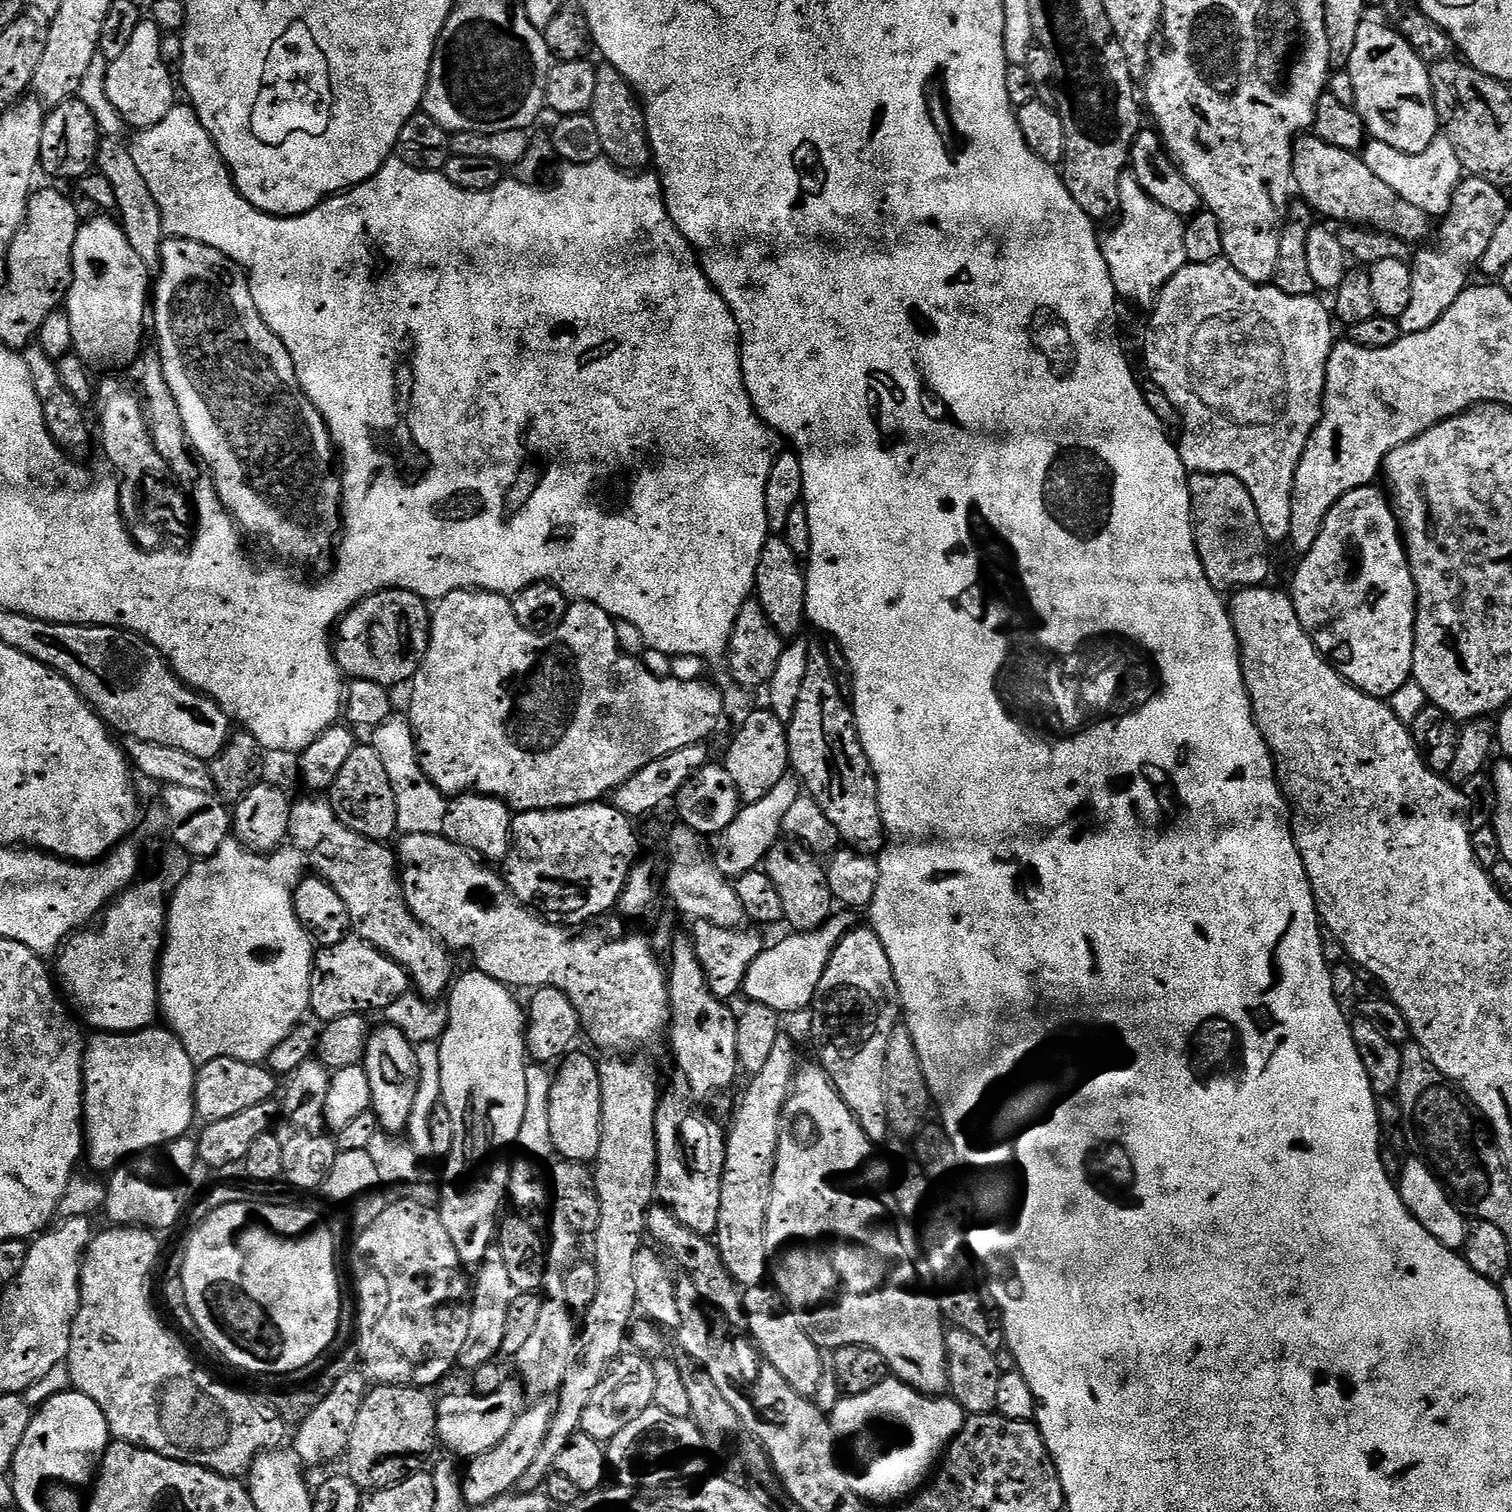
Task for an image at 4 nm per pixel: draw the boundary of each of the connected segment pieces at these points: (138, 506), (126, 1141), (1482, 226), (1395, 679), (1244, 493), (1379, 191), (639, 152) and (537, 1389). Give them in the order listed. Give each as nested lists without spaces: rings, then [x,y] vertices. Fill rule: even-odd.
[[[104,380],[98,384],[98,404],[99,400],[98,444],[100,440],[109,462],[121,476],[120,512],[132,539],[141,548],[154,550],[161,547],[170,536],[180,538],[187,530],[189,533],[189,518],[192,518],[194,510],[190,496],[188,500],[186,486],[158,454],[158,450],[154,450],[154,442],[148,433],[148,423],[144,420],[144,410],[137,393],[133,389],[131,392],[120,380]]]
[[[153,1026],[144,1028],[141,1032],[102,1032],[93,1035],[87,1041],[84,1049],[84,1139],[86,1141],[86,1164],[92,1168],[97,1168],[105,1174],[121,1167],[129,1158],[139,1157],[141,1154],[151,1153],[153,1150],[163,1149],[165,1146],[189,1135],[192,1123],[197,1123],[196,1099],[194,1090],[196,1089],[197,1065],[192,1063],[190,1054],[186,1054],[186,1046],[182,1046],[180,1039],[173,1032],[168,1031],[164,1026]]]
[[[1465,175],[1452,199],[1448,213],[1439,221],[1440,237],[1433,248],[1424,248],[1411,257],[1412,288],[1407,309],[1400,316],[1400,331],[1407,334],[1430,330],[1454,302],[1464,289],[1469,287],[1468,271],[1479,265],[1482,254],[1486,254],[1486,245],[1490,242],[1490,234],[1498,230],[1498,222],[1502,222],[1502,214],[1506,214],[1509,201],[1499,187],[1482,177]]]
[[[1376,486],[1355,488],[1347,492],[1326,514],[1318,542],[1303,553],[1296,577],[1292,580],[1290,595],[1298,614],[1298,622],[1316,644],[1316,649],[1328,657],[1332,667],[1374,698],[1387,701],[1410,679],[1416,645],[1416,583],[1408,565],[1396,513],[1389,497]]]
[[[1210,472],[1189,475],[1188,489],[1192,499],[1192,532],[1196,536],[1196,549],[1200,555],[1202,570],[1206,570],[1206,578],[1210,578],[1210,586],[1214,586],[1221,594],[1232,594],[1241,588],[1263,585],[1268,576],[1270,545],[1262,530],[1254,498],[1250,498],[1250,490],[1246,490],[1246,486],[1242,486],[1242,482],[1238,482],[1238,478],[1230,474]]]
[[[1304,134],[1292,146],[1292,179],[1295,191],[1300,191],[1299,199],[1312,209],[1317,217],[1329,216],[1332,220],[1344,220],[1348,226],[1367,226],[1388,236],[1397,236],[1399,240],[1413,242],[1424,240],[1428,236],[1430,218],[1418,206],[1410,206],[1407,195],[1395,192],[1366,161],[1356,152],[1347,152],[1338,146],[1322,142],[1315,134]]]
[[[606,62],[596,69],[596,82],[594,85],[594,102],[590,109],[594,126],[598,130],[598,138],[602,138],[604,156],[617,168],[623,168],[629,173],[636,174],[653,163],[652,144],[648,141],[648,127],[644,110],[630,82],[614,70]]]
[[[552,1266],[547,1269],[542,1292],[544,1297],[538,1323],[535,1324],[535,1329],[531,1332],[527,1343],[523,1344],[522,1350],[519,1350],[514,1357],[516,1368],[520,1371],[518,1379],[524,1385],[525,1397],[533,1401],[559,1393],[562,1382],[566,1378],[566,1365],[578,1331],[577,1319],[573,1316],[570,1306],[566,1306],[564,1272],[559,1267]]]

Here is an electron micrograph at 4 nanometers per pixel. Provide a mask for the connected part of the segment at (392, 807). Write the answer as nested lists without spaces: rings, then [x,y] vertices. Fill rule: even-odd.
[[[361,743],[350,758],[346,758],[338,778],[332,783],[330,803],[334,814],[338,814],[347,828],[366,838],[388,842],[392,835],[397,835],[398,806],[394,802],[394,790],[390,778],[386,778],[386,766],[382,766],[382,758],[378,758],[378,750],[374,750],[371,743]]]

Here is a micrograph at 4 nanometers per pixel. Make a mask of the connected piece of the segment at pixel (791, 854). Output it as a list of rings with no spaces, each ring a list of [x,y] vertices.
[[[780,838],[777,840],[763,858],[762,870],[768,875],[770,882],[774,882],[774,886],[782,898],[784,920],[786,924],[789,924],[789,929],[797,932],[811,931],[821,926],[834,912],[834,901],[832,899],[832,891],[830,890],[830,882],[828,881],[828,873],[825,865],[823,863],[819,864],[816,860],[819,859],[811,850],[791,838]]]

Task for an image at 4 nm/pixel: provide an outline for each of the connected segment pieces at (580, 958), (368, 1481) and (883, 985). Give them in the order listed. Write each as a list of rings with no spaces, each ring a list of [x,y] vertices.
[[[404,834],[399,837],[399,840],[398,871],[400,874],[400,887],[404,889],[404,900],[408,904],[408,909],[414,914],[414,918],[418,918],[418,922],[426,925],[441,944],[452,950],[461,948],[462,951],[469,952],[472,955],[473,962],[476,963],[473,965],[479,971],[490,974],[490,978],[507,984],[513,989],[528,988],[527,990],[535,990],[538,988],[557,988],[558,990],[562,990],[562,994],[566,994],[566,998],[570,998],[570,1002],[578,1014],[583,1035],[585,1037],[588,1035],[602,1051],[608,1052],[604,1054],[632,1054],[635,1053],[632,1052],[635,1048],[640,1048],[643,1044],[652,1044],[659,1036],[661,1039],[665,1035],[666,1029],[669,1027],[672,1019],[672,1008],[668,1004],[668,981],[661,961],[660,964],[656,961],[658,959],[657,953],[654,951],[647,935],[607,936],[606,933],[600,932],[597,936],[591,936],[590,933],[584,932],[579,936],[576,933],[579,931],[575,927],[565,926],[559,922],[549,922],[543,915],[533,911],[531,907],[521,904],[513,896],[511,890],[508,889],[508,885],[505,884],[504,877],[499,871],[491,872],[488,869],[491,867],[487,863],[481,862],[467,848],[458,846],[453,840],[446,839],[443,834],[438,836],[431,836],[430,834]]]
[[[381,1384],[373,1387],[365,1396],[362,1402],[362,1411],[358,1414],[358,1422],[354,1422],[354,1430],[350,1430],[350,1442],[348,1443],[348,1451],[346,1453],[346,1461],[348,1460],[348,1468],[346,1474],[359,1486],[362,1490],[371,1490],[374,1488],[389,1488],[398,1482],[402,1482],[406,1477],[414,1472],[421,1471],[422,1464],[420,1460],[424,1460],[432,1452],[432,1447],[437,1447],[438,1437],[436,1434],[436,1406],[437,1401],[428,1397],[429,1393],[422,1388],[407,1388],[406,1386],[390,1386],[389,1384]]]
[[[857,926],[848,932],[829,958],[816,993],[812,998],[812,1044],[816,1047],[815,1059],[821,1072],[827,1076],[834,1090],[846,1102],[850,1114],[862,1126],[866,1138],[873,1145],[880,1146],[890,1136],[888,1115],[886,1114],[886,1094],[884,1093],[884,1059],[886,1046],[890,1042],[892,1029],[897,1027],[902,1016],[900,995],[896,989],[896,979],[890,966],[890,958],[886,958],[886,950],[878,938],[875,927]]]

